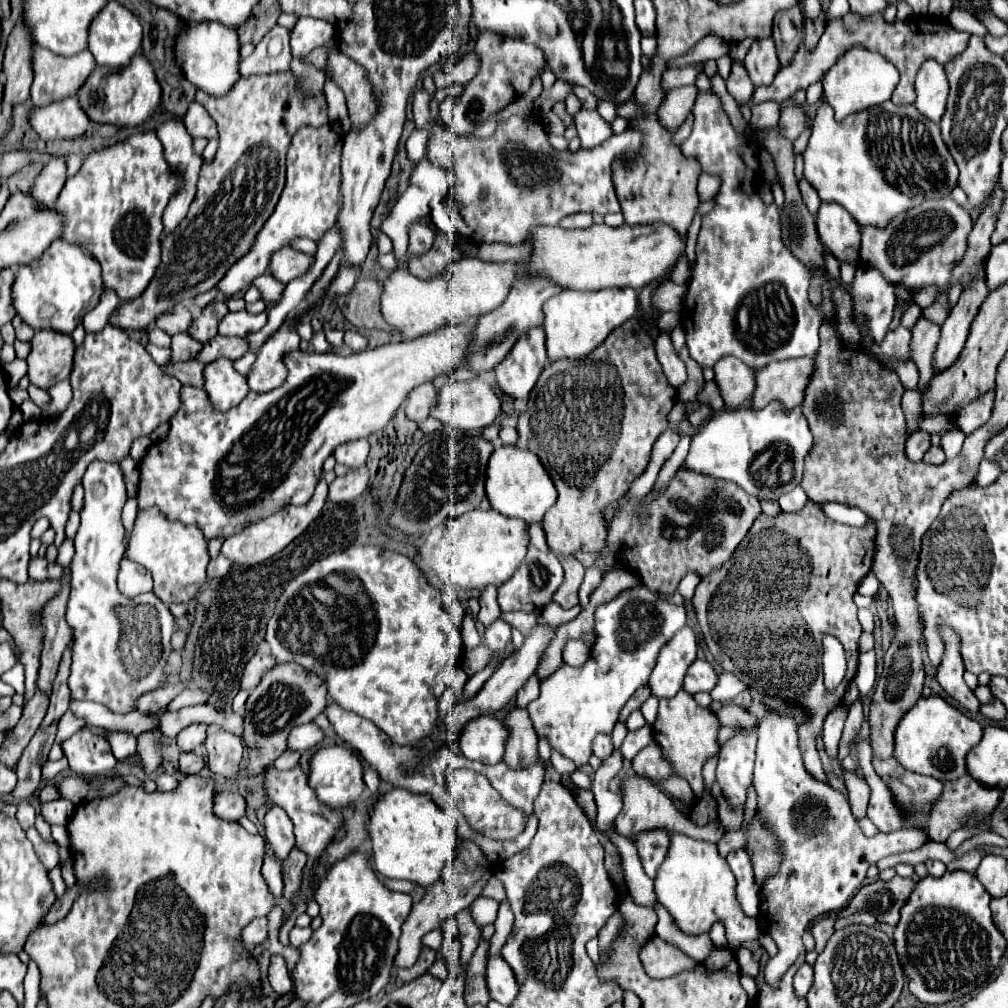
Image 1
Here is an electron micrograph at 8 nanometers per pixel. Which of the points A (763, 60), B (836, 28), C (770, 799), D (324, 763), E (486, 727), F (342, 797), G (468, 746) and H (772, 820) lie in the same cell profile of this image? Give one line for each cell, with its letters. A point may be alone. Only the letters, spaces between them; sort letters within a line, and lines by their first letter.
A
B
C H
D F
E G

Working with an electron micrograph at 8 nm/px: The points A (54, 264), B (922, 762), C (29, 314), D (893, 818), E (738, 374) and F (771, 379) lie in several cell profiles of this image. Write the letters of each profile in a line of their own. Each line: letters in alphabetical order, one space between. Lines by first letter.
A C
B
D
E
F

